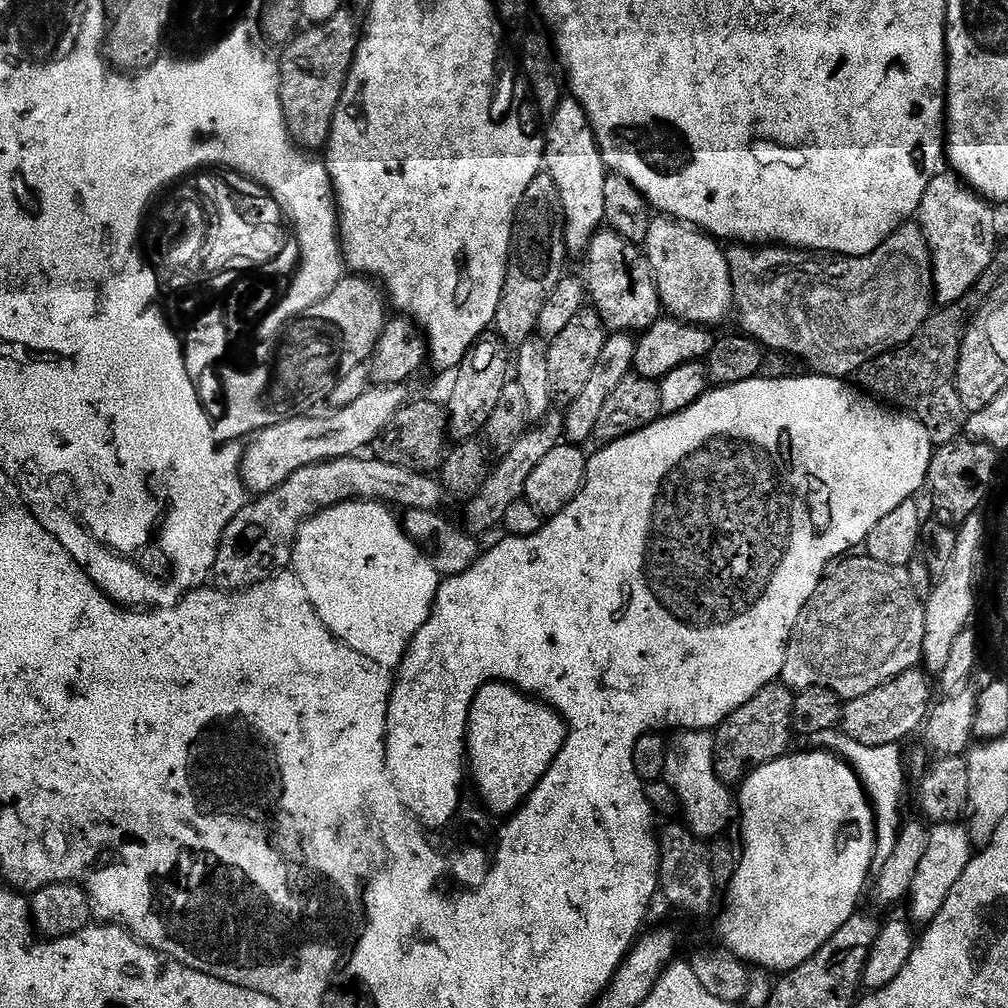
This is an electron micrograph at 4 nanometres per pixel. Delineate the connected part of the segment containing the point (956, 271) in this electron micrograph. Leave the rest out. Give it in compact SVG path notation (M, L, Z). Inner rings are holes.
M937 174L932 177L914 217L928 247L932 262L934 300L940 306L957 304L976 285L978 278L986 274L986 266L990 266L998 247L997 209L989 201L976 195L955 175L947 175Z

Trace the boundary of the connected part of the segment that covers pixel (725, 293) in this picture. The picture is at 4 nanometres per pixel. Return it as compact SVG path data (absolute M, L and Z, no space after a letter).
M662 215L652 219L642 252L648 257L663 311L671 319L683 320L685 324L713 326L733 315L728 257L719 247L721 245L713 237L699 228Z

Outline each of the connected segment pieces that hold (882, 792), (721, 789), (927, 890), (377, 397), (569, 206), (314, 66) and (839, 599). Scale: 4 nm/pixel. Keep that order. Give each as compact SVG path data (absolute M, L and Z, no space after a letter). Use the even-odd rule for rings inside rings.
M830 728L823 732L818 732L810 738L813 747L832 751L840 759L844 759L855 771L856 776L863 785L868 799L872 803L873 812L876 814L876 835L879 844L877 854L871 860L870 874L875 877L882 873L887 860L894 854L897 836L902 827L900 820L900 806L902 796L906 786L906 774L904 772L904 760L902 758L902 748L900 744L887 744L886 746L863 746L860 742L855 742L848 735L839 729Z
M680 730L668 740L666 770L663 779L668 780L674 795L680 799L684 811L683 823L701 840L711 842L729 831L728 823L734 820L734 792L718 778L714 770L715 735L711 731L689 732Z
M963 823L932 824L928 841L926 842L926 854L918 865L918 874L914 874L914 884L910 886L906 897L906 905L912 911L911 919L917 925L927 926L933 918L946 906L946 898L950 890L954 890L954 882L962 878L966 866L972 861L974 845L968 837L968 829Z
M375 385L360 396L359 400L342 409L333 409L328 416L295 416L286 422L278 422L268 430L262 430L257 437L249 439L243 449L240 464L240 479L249 493L263 494L274 491L280 484L286 482L295 471L308 465L321 464L328 460L337 460L361 453L368 445L373 445L382 430L389 424L391 418L407 403L407 389L403 385Z
M562 99L553 116L546 121L546 128L548 133L543 133L542 136L544 168L547 175L554 178L558 194L562 198L564 241L569 253L584 254L596 233L605 227L605 187L609 173L605 169L596 135L590 126L590 118L577 100Z
M341 10L321 24L312 24L309 32L301 31L278 56L280 69L280 101L288 134L301 149L323 149L332 129L342 90L348 81L361 33L356 20Z
M848 554L835 561L818 582L818 590L814 590L794 626L780 671L782 683L797 693L810 687L824 687L847 702L862 698L862 694L870 694L870 690L917 667L924 655L922 638L926 636L926 614L924 600L916 593L910 573L902 566L874 562L867 554Z

